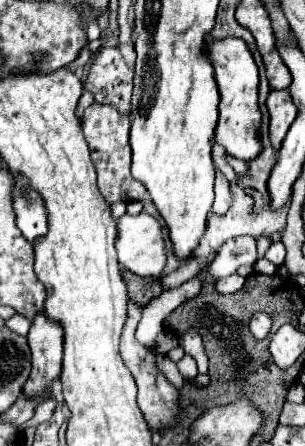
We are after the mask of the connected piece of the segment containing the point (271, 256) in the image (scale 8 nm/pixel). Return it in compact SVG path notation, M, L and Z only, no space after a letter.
M279 241L279 243L273 243L271 247L269 247L269 251L265 253L265 259L269 259L273 265L283 265L283 261L285 261L285 247L283 247L283 243Z

